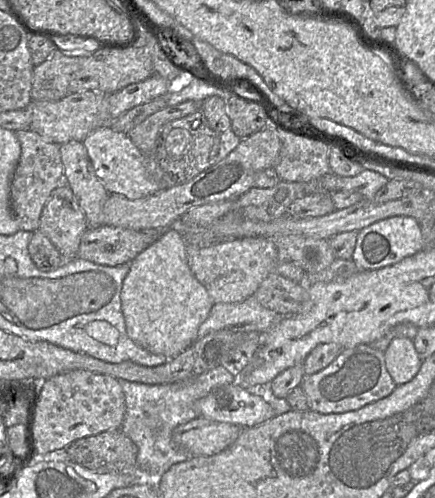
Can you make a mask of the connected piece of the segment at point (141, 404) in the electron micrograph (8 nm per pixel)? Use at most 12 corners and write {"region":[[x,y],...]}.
{"region":[[223,366],[148,385],[118,379],[122,432],[138,469],[157,479],[191,457],[173,430],[198,417],[195,403],[236,382]]}

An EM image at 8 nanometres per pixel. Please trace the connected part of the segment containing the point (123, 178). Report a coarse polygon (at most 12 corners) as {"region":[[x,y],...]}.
{"region":[[110,126],[82,141],[110,195],[162,191],[127,133]]}

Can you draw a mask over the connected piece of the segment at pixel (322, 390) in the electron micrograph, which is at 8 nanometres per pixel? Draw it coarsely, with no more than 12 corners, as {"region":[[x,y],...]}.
{"region":[[371,344],[342,349],[300,386],[309,410],[344,413],[397,384]]}

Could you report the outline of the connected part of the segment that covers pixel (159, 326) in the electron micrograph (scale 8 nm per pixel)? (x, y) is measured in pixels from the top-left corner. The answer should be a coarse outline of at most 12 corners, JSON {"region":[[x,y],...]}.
{"region":[[168,229],[130,263],[127,335],[175,358],[214,305]]}

